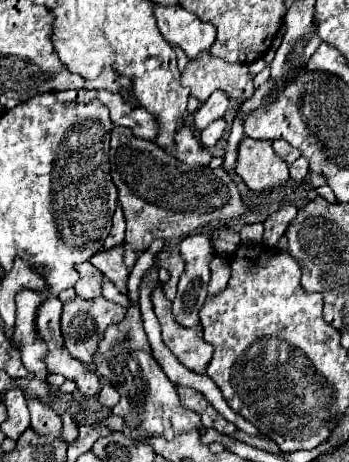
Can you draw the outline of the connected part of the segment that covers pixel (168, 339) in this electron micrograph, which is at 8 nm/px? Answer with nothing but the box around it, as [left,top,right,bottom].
[152,285,214,375]

